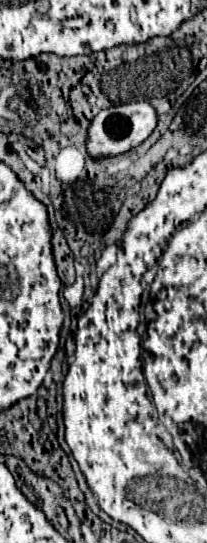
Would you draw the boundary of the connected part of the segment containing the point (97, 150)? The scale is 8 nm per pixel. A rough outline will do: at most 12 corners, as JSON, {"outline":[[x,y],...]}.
{"outline":[[149,102],[101,110],[91,126],[91,156],[139,146],[157,126]]}

